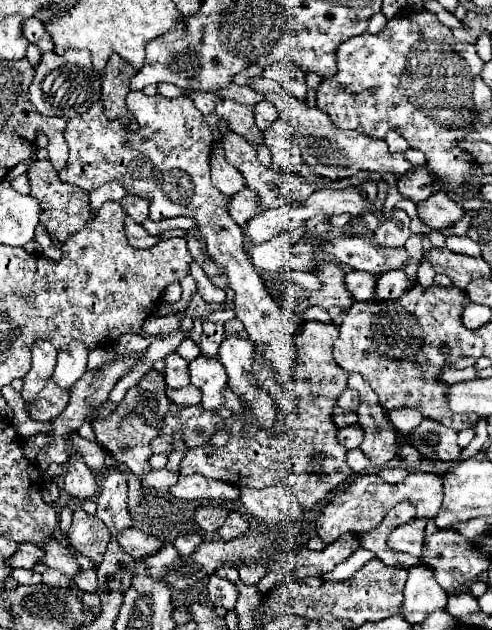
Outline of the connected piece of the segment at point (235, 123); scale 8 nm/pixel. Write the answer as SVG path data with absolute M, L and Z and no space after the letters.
M220 99L216 103L216 115L224 117L230 123L234 133L252 137L252 139L256 139L254 143L262 143L262 133L256 129L256 123L254 123L254 107L252 105L236 103L230 99Z

